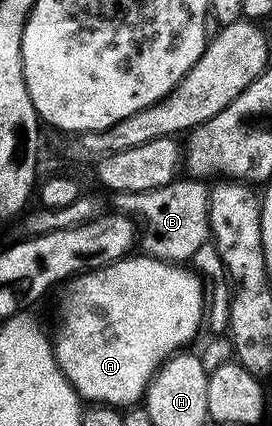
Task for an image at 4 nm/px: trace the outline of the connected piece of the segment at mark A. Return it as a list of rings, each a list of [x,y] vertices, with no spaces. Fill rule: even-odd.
[[[128,255],[100,269],[88,269],[62,286],[59,330],[53,333],[53,348],[61,371],[84,402],[116,407],[142,402],[147,385],[163,362],[190,346],[187,344],[198,335],[205,322],[205,281],[194,268],[146,255],[135,256]]]

